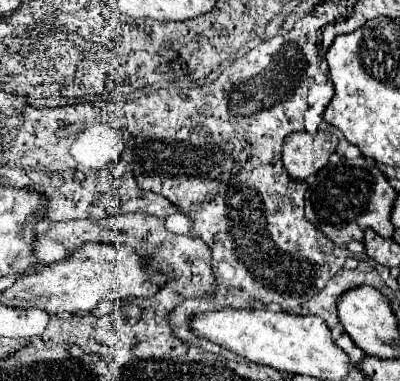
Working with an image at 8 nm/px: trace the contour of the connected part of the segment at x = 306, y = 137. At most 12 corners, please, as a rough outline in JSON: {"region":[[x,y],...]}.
{"region":[[294,132],[284,138],[282,162],[294,180],[328,164],[332,132]]}

